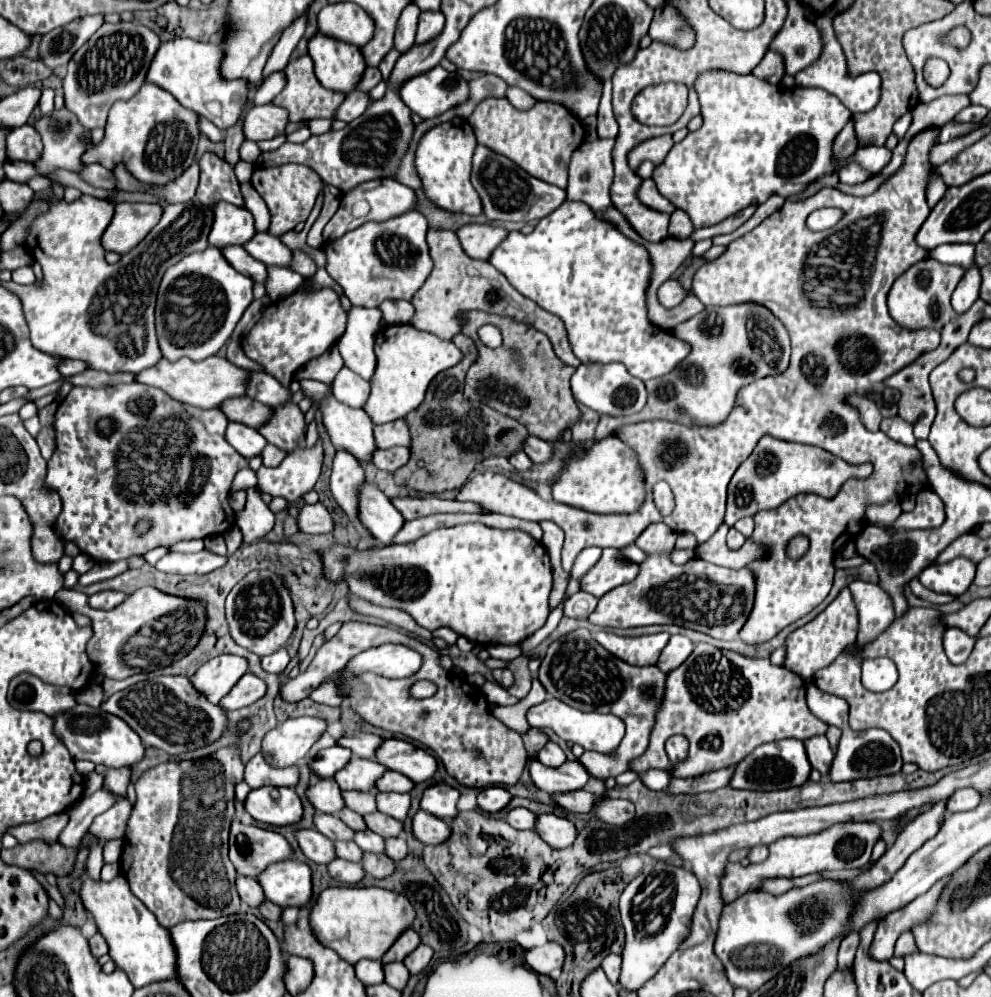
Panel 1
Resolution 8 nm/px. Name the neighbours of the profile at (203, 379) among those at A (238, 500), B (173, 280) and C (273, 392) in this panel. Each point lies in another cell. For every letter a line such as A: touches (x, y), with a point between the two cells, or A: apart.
A: apart
B: touches (190, 358)
C: touches (248, 384)

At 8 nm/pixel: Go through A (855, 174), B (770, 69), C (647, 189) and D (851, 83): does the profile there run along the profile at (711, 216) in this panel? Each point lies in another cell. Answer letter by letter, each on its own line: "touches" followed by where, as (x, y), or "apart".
A: touches (858, 165)
B: touches (764, 80)
C: touches (663, 194)
D: touches (830, 93)

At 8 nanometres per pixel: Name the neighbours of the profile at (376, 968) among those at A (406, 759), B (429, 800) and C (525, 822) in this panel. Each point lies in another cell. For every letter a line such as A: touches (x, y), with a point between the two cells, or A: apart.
A: apart
B: apart
C: apart

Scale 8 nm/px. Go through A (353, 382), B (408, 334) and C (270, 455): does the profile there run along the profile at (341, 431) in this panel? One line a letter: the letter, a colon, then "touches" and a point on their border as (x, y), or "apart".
A: touches (346, 404)
B: touches (369, 416)
C: apart

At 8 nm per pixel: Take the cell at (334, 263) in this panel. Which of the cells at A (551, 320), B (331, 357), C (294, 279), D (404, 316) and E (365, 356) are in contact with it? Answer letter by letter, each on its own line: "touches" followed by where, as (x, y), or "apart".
A: touches (432, 264)
B: apart
C: apart
D: touches (394, 300)
E: touches (365, 307)

